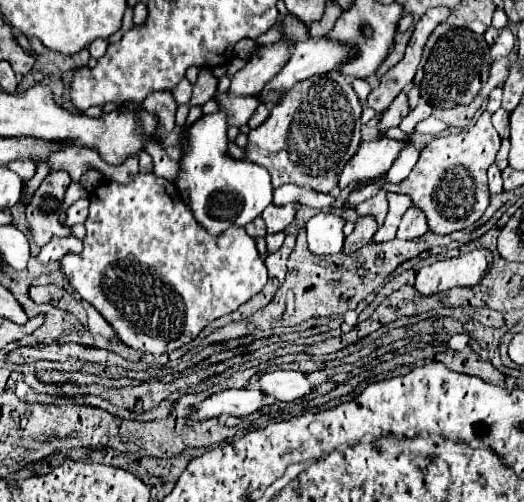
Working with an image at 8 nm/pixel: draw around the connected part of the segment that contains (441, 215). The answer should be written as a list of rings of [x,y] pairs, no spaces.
[[[495,87],[489,95],[487,109],[479,117],[479,121],[465,131],[463,135],[449,135],[433,139],[419,155],[417,165],[411,175],[397,185],[385,185],[379,195],[363,201],[357,207],[357,215],[375,215],[381,225],[387,215],[387,193],[403,193],[409,195],[413,205],[423,209],[429,221],[429,231],[433,233],[453,233],[457,229],[467,229],[473,225],[489,205],[489,187],[487,187],[487,169],[495,161],[495,155],[501,147],[501,137],[491,125],[491,115],[501,107],[503,87]]]

